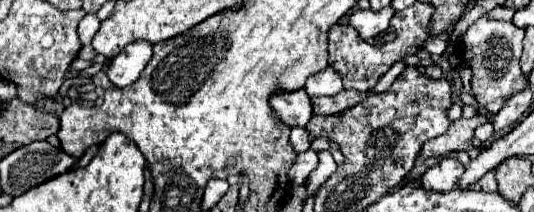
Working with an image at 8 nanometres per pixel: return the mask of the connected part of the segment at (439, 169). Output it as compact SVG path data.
M448 156L448 158L442 158L436 166L428 168L420 182L426 190L448 192L456 188L462 174L464 174L464 166L454 156Z

